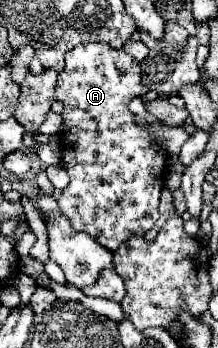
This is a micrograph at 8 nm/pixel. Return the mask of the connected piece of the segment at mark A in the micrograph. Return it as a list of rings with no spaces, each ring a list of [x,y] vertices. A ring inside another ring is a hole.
[[[81,43],[71,49],[65,55],[65,69],[57,79],[57,99],[65,107],[61,133],[63,167],[69,175],[69,185],[61,191],[59,207],[75,231],[91,235],[109,251],[115,251],[131,235],[145,235],[159,219],[157,207],[167,169],[167,153],[155,141],[153,133],[137,127],[133,121],[127,105],[141,93],[147,93],[147,87],[141,83],[139,63],[123,49],[111,49],[103,43]]]

